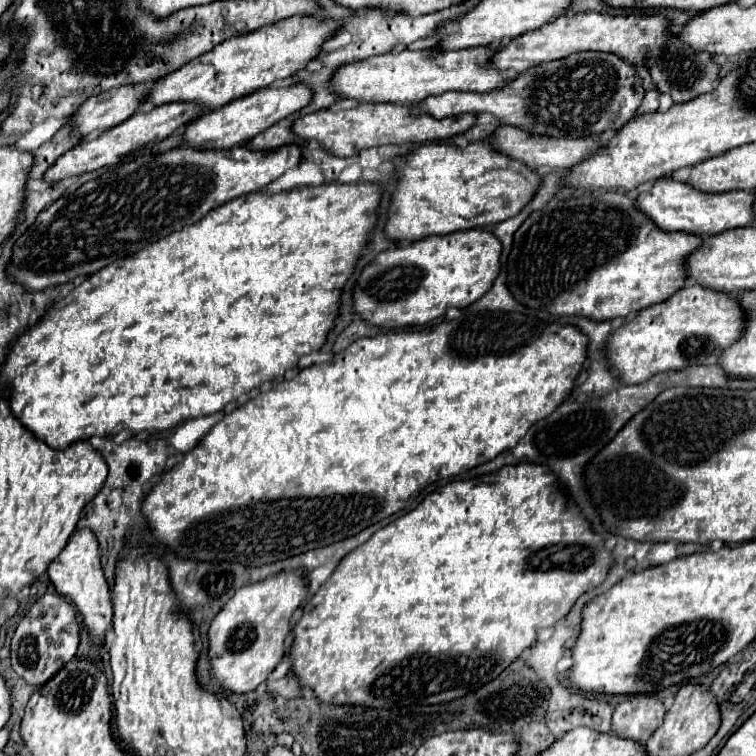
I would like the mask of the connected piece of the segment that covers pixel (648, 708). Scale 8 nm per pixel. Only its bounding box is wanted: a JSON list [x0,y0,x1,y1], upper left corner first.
[613,694,665,742]

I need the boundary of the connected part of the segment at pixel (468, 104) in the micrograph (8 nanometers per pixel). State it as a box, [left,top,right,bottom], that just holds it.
[413,52,645,138]

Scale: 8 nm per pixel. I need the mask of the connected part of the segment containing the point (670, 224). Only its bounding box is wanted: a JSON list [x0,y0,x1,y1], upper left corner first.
[637,178,755,236]

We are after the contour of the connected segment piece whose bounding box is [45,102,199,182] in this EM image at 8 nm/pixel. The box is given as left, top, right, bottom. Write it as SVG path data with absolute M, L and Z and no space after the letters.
M176 102L163 105L143 104L138 110L127 118L125 122L121 122L119 126L111 128L109 132L103 132L101 136L97 138L91 138L91 140L83 140L79 146L71 148L69 152L65 152L45 174L45 180L47 182L59 182L59 180L65 180L65 178L71 178L71 176L79 176L83 172L93 172L97 168L103 168L103 166L113 166L117 164L117 160L133 150L139 150L147 144L153 144L153 142L161 142L165 140L167 136L171 136L175 130L187 126L191 120L195 120L199 114L199 106L195 106L193 103Z

